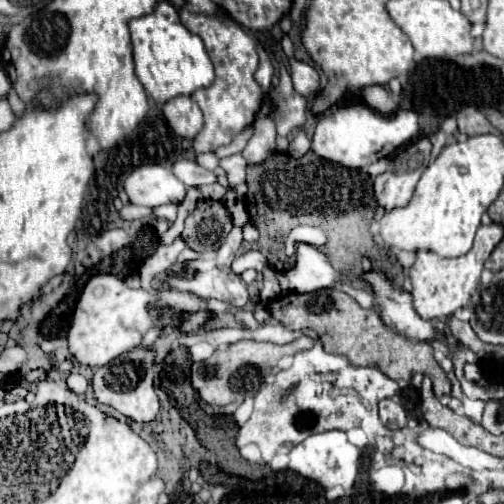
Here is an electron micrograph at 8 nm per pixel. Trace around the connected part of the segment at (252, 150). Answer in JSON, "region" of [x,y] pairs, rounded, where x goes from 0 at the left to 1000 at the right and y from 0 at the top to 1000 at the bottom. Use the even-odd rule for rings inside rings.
{"region":[[[514,228],[502,244],[502,268],[478,308],[490,323],[522,323],[546,300],[546,244],[534,228]]]}

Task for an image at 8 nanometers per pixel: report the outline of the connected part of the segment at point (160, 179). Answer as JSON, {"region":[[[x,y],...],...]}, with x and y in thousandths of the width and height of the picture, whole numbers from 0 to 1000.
{"region":[[[312,323],[272,331],[248,355],[248,379],[264,407],[315,411],[327,403],[355,403],[367,391],[367,367]]]}

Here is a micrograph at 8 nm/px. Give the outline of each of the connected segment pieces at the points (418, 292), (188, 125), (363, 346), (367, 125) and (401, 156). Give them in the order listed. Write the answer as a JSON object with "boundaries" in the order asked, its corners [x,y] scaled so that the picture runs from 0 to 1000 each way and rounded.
{"boundaries":[[[[974,442],[974,446],[950,450],[935,498],[915,510],[879,514],[851,498],[827,498],[823,522],[812,530],[812,550],[815,550],[815,565],[819,565],[815,585],[819,585],[823,617],[839,633],[879,633],[879,629],[899,625],[907,613],[923,609],[931,601],[935,585],[942,581],[942,573],[950,569],[962,514],[974,506],[974,498],[982,494],[982,486],[994,474],[998,474],[998,450],[990,442]]],[[[355,188],[355,192],[327,200],[323,228],[327,228],[335,252],[351,268],[371,272],[371,276],[383,276],[391,268],[391,260],[399,260],[399,252],[403,252],[399,216],[371,188]]],[[[633,573],[625,581],[558,581],[550,585],[534,605],[534,621],[542,633],[562,641],[569,653],[597,657],[597,653],[621,653],[633,661],[641,688],[649,700],[685,704],[700,724],[732,724],[760,736],[768,748],[792,756],[819,740],[851,744],[859,756],[859,776],[867,788],[895,780],[895,760],[883,744],[883,736],[871,728],[871,720],[859,708],[859,688],[851,681],[815,677],[800,665],[772,661],[772,653],[760,645],[752,621],[740,613],[720,613],[712,601],[681,581],[677,573]]],[[[708,204],[708,208],[673,212],[665,224],[641,228],[625,252],[617,296],[633,312],[677,323],[685,331],[728,335],[736,323],[744,323],[756,312],[768,312],[792,288],[808,284],[827,268],[831,268],[831,244],[823,220],[788,216],[776,228],[760,228],[720,204]]],[[[847,272],[819,280],[796,304],[788,304],[772,335],[744,355],[748,403],[768,419],[812,403],[827,355],[851,327],[851,315],[855,315],[855,280]]]]}

